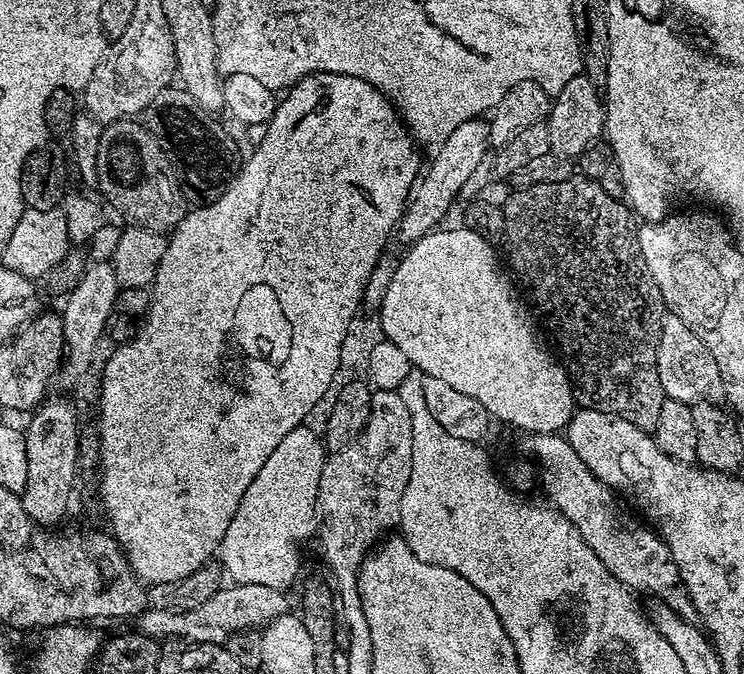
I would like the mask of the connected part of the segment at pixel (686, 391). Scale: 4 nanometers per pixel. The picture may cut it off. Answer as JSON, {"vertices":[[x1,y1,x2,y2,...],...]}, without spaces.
{"vertices":[[671,314,665,315,660,331,660,341,656,347,656,365,658,366,658,378,662,382,662,390,669,400,677,400,683,404,699,404,712,402,722,392,720,375,718,374,718,362,714,362,714,354,706,350,706,342,682,322,682,318]]}

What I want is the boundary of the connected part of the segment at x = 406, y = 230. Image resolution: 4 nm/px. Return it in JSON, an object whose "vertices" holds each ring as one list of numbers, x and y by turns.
{"vertices":[[477,118,462,122,442,147,435,149,432,165,427,165,426,171,419,177,418,183,409,199,404,215,400,217,399,225,394,233,395,239,401,240,404,246,411,246,420,240,427,232,433,231,441,223,440,219,452,208,456,195,464,192,466,182,478,170,484,156,489,155,490,141,488,139,488,120]]}

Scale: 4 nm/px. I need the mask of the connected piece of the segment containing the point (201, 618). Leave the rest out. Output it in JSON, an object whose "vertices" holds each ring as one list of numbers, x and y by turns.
{"vertices":[[233,583,230,588,220,588,213,596,205,598,201,604,188,608,185,612,175,612,172,608,155,608,149,606,140,613,138,617,138,630,144,636,149,636,154,641,165,642,164,640,176,640,172,642,191,642,194,644,222,644,227,645,228,639,235,632,247,632,249,630,263,629,265,624,270,623,274,618,285,615,289,611,288,600,285,593,279,588,270,586,240,585]]}

